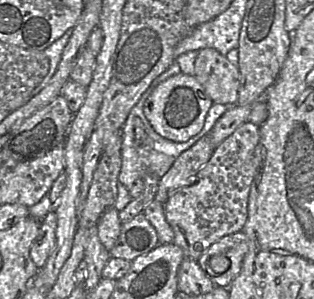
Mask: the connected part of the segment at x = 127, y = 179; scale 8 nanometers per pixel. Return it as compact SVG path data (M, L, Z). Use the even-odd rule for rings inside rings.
M174 61L165 72L155 78L148 89L140 97L137 104L131 109L122 128L121 170L118 176L118 183L124 185L128 189L130 189L133 182L137 179L142 179L144 177L163 177L163 175L170 169L177 157L182 152L188 150L191 146L193 146L200 138L210 134L218 119L226 112L229 107L231 107L222 104L213 104L206 115L203 129L197 135L193 136L186 142L179 143L161 137L154 131L148 120L145 118L144 105L146 100L158 85L160 85L170 77L180 73L180 67L177 62ZM137 127L142 128L145 132L142 142L136 142L135 140L135 129Z

